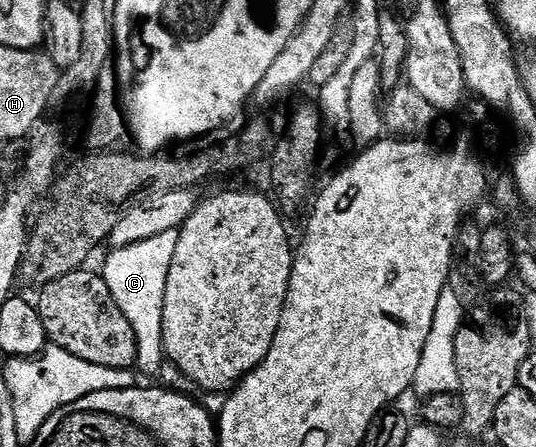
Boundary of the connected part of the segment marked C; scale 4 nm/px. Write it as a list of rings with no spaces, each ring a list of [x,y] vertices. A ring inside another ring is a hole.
[[[173,229],[160,235],[152,235],[152,239],[144,239],[140,243],[132,243],[123,249],[113,250],[106,261],[106,266],[100,269],[108,283],[108,291],[112,291],[112,299],[116,299],[116,307],[124,311],[124,319],[134,332],[134,346],[138,352],[136,369],[139,374],[154,373],[164,365],[164,350],[162,347],[162,316],[164,315],[164,291],[168,287],[168,271],[172,267],[172,255],[176,251],[178,234]]]

